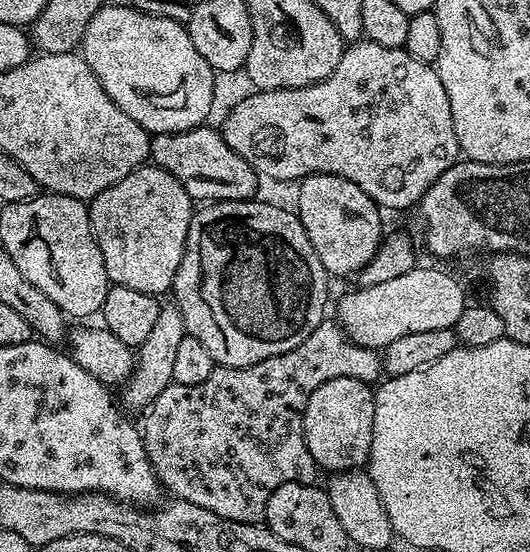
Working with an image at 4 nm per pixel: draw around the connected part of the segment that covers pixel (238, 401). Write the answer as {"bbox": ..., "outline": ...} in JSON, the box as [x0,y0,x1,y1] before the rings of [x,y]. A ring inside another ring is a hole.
{"bbox":[142,322,382,523],"outline":[[[322,322],[318,325],[318,329],[314,329],[314,333],[310,333],[310,337],[306,337],[306,341],[302,341],[302,345],[298,345],[293,351],[278,353],[274,357],[266,357],[266,361],[258,361],[249,367],[216,365],[213,366],[210,377],[206,377],[206,381],[202,381],[202,385],[182,385],[172,382],[169,387],[162,389],[162,393],[158,393],[158,397],[154,397],[143,412],[145,415],[144,423],[142,422],[142,434],[146,457],[152,462],[152,468],[156,473],[156,478],[160,480],[161,488],[165,492],[172,491],[168,493],[171,493],[175,498],[185,499],[194,505],[202,505],[202,509],[210,509],[210,513],[218,513],[218,517],[223,519],[238,521],[239,523],[260,523],[264,517],[266,501],[270,501],[270,493],[274,493],[274,489],[278,489],[278,485],[286,485],[287,483],[315,484],[317,482],[318,468],[314,457],[310,457],[310,449],[304,440],[304,410],[310,393],[314,393],[314,389],[318,389],[318,385],[322,385],[326,381],[334,381],[334,377],[354,377],[363,383],[372,385],[381,378],[381,375],[382,355],[377,348],[364,347],[361,343],[355,343],[344,332],[339,322]]]}

